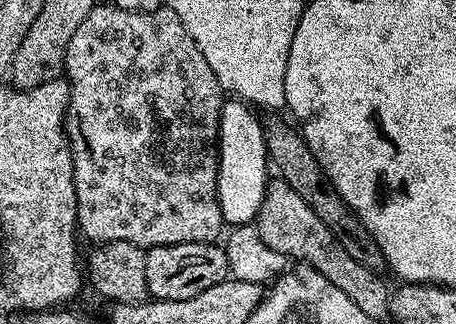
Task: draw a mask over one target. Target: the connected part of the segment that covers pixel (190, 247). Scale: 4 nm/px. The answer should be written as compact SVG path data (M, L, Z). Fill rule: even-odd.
M210 241L162 245L145 253L145 283L148 294L156 301L193 299L201 291L209 291L219 281L228 280L227 250Z

